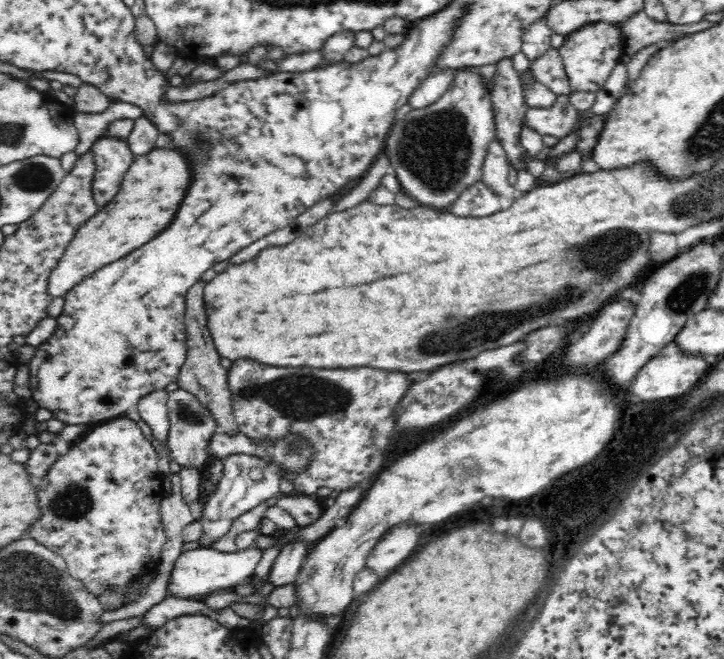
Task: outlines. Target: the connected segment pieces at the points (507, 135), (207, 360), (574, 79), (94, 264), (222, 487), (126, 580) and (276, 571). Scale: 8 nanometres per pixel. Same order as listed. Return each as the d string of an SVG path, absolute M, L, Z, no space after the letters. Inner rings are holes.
M500 59L495 63L495 75L493 76L493 87L491 88L490 100L494 109L494 125L496 140L502 143L510 166L517 171L528 170L527 164L524 165L522 160L526 154L524 147L520 145L520 130L525 126L525 114L529 109L526 104L523 86L521 85L521 76L514 67L512 67L512 59Z
M198 280L186 294L185 333L187 344L187 357L185 363L177 376L177 384L181 390L190 392L198 401L212 413L216 421L217 433L230 436L239 434L238 425L233 416L233 405L231 391L227 381L228 369L220 364L221 356L214 346L214 339L210 336L210 331L206 327L206 305L204 305L204 283Z
M605 20L590 22L565 36L565 42L558 50L569 78L571 92L596 93L603 88L614 66L621 62L621 36L620 27L608 24Z
M174 147L154 148L148 154L136 156L122 178L118 194L78 228L64 256L50 272L48 293L52 298L64 297L71 288L98 269L124 258L166 230L190 189L190 180L188 159Z
M236 454L222 459L224 464L224 471L218 480L218 486L212 495L207 500L203 500L203 518L201 522L204 534L199 539L199 544L202 548L212 547L214 542L223 538L232 527L234 520L241 514L252 508L256 508L258 504L262 504L264 500L272 498L278 494L278 486L280 486L280 475L276 472L274 465L262 459L248 455ZM252 468L259 468L262 470L262 479L253 480L250 477Z
M125 416L102 422L100 426L94 428L90 434L85 434L82 438L76 440L69 448L68 453L62 454L59 460L55 462L53 468L46 472L46 476L40 478L37 482L38 504L42 506L42 518L32 526L28 532L30 538L36 538L40 544L46 545L46 548L53 550L57 555L62 556L67 564L68 572L91 593L97 595L103 593L106 589L112 587L124 587L128 585L136 576L153 571L161 561L161 552L166 544L167 537L162 527L161 516L159 513L163 498L169 495L169 492L162 487L162 475L158 472L159 458L156 448L152 446L142 434L136 421Z
M290 540L274 559L267 580L276 587L294 583L309 548L310 546L301 540Z

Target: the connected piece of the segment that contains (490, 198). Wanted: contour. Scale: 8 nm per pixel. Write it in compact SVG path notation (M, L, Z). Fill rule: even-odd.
M480 180L462 192L448 210L462 217L482 217L501 211L507 202Z

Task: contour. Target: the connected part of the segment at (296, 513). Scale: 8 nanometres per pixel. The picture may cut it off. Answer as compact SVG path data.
M299 491L279 498L276 505L287 510L295 518L298 527L316 522L324 511L319 498Z

